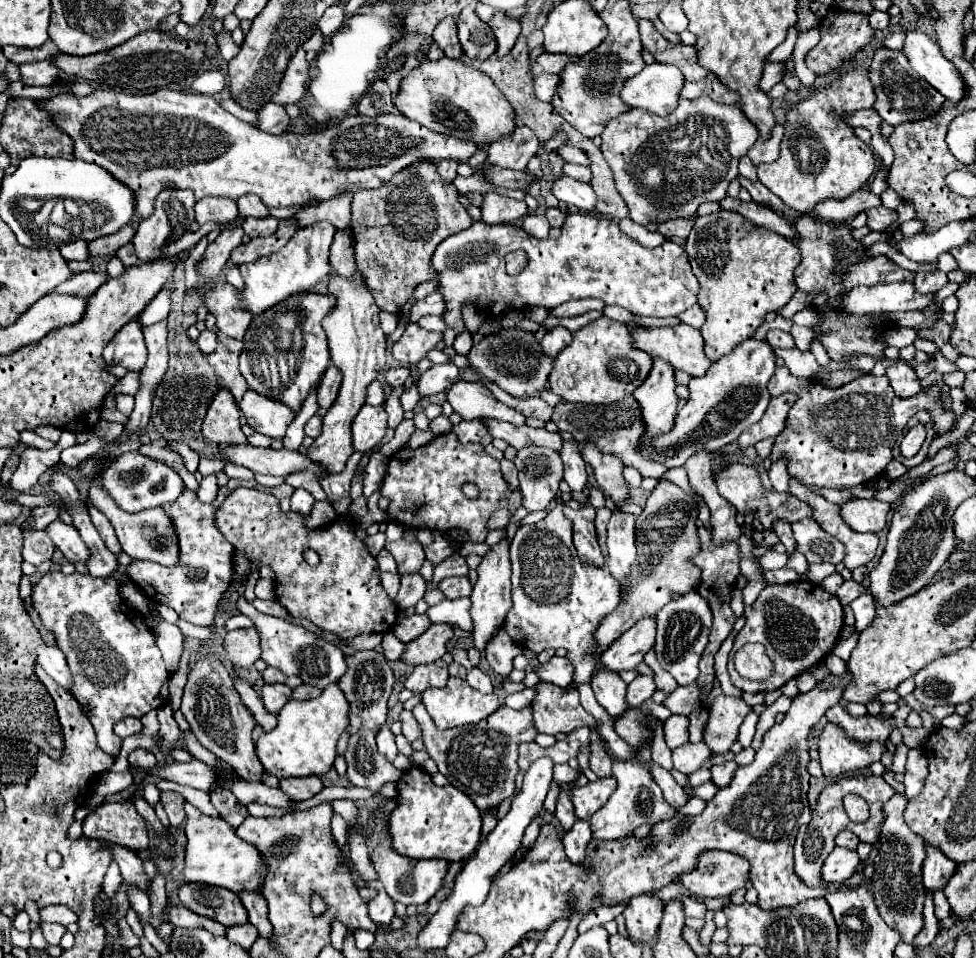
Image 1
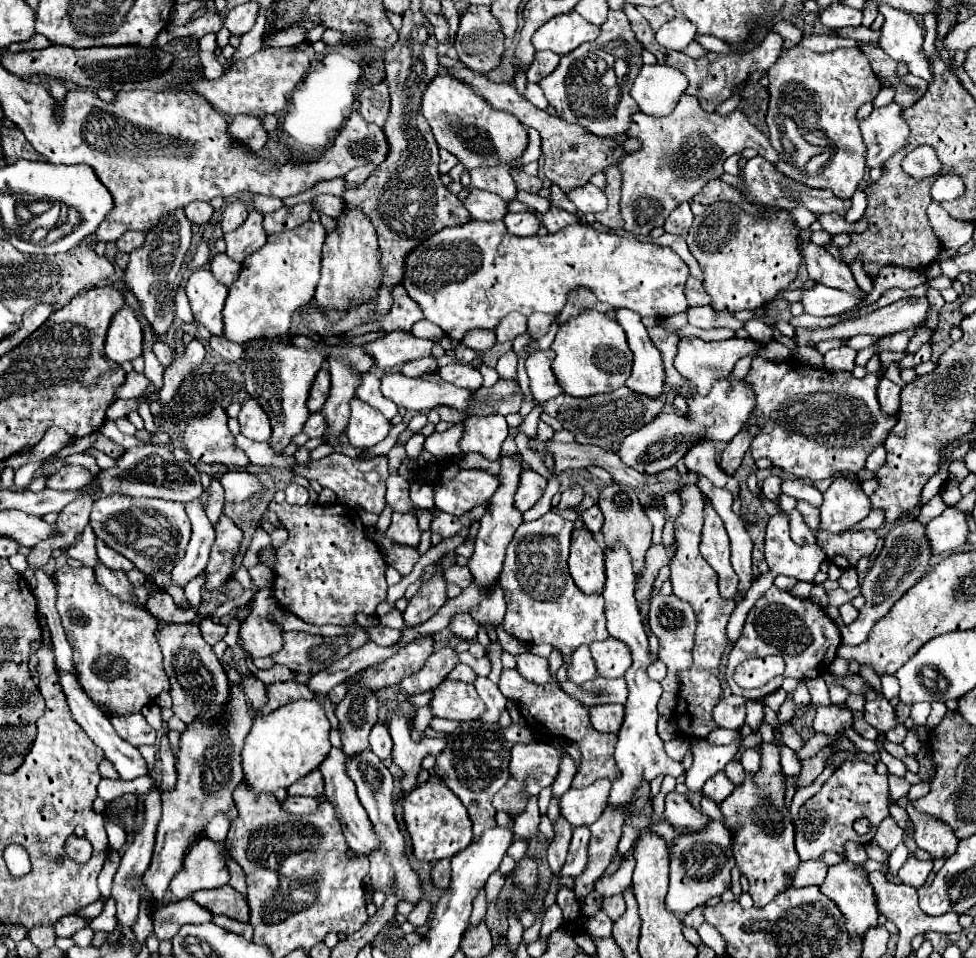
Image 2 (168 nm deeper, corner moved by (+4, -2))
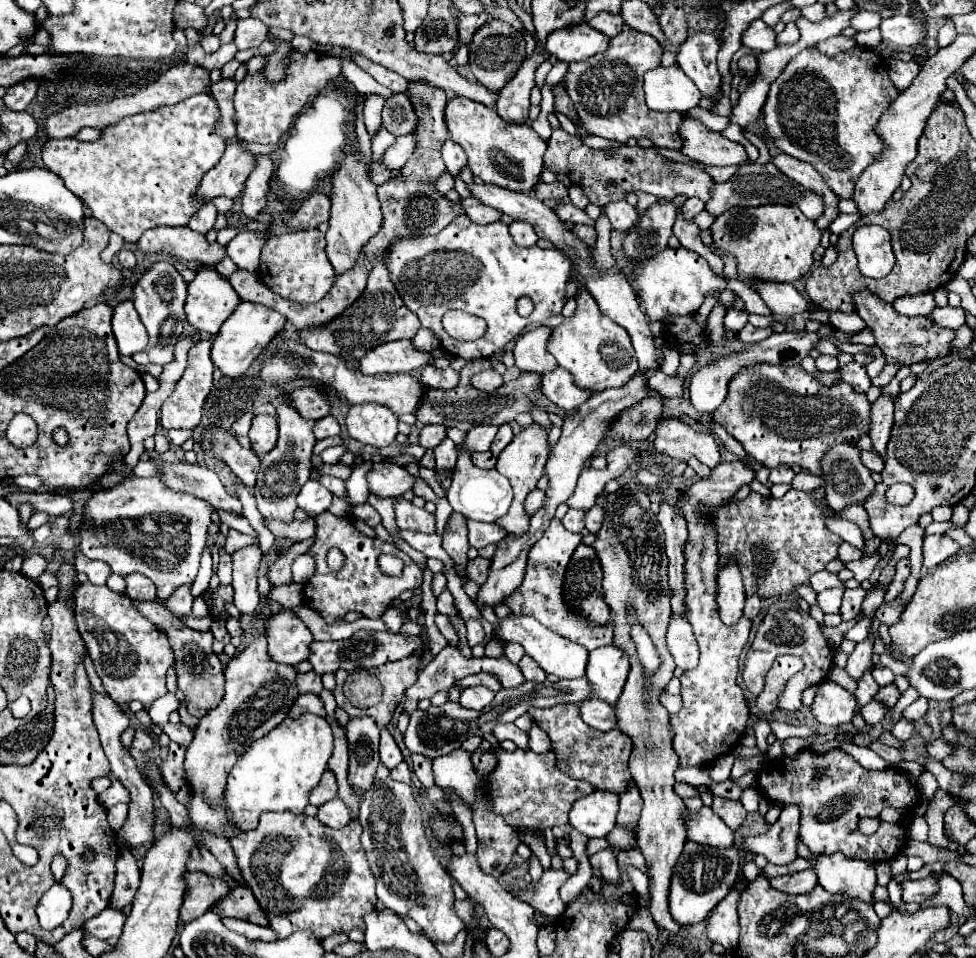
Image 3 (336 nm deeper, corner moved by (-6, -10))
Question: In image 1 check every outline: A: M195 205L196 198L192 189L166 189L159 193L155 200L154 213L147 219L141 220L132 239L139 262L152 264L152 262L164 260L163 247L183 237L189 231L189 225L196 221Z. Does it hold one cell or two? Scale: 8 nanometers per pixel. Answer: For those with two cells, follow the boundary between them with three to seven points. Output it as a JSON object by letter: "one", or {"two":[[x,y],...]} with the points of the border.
{"A":"one"}

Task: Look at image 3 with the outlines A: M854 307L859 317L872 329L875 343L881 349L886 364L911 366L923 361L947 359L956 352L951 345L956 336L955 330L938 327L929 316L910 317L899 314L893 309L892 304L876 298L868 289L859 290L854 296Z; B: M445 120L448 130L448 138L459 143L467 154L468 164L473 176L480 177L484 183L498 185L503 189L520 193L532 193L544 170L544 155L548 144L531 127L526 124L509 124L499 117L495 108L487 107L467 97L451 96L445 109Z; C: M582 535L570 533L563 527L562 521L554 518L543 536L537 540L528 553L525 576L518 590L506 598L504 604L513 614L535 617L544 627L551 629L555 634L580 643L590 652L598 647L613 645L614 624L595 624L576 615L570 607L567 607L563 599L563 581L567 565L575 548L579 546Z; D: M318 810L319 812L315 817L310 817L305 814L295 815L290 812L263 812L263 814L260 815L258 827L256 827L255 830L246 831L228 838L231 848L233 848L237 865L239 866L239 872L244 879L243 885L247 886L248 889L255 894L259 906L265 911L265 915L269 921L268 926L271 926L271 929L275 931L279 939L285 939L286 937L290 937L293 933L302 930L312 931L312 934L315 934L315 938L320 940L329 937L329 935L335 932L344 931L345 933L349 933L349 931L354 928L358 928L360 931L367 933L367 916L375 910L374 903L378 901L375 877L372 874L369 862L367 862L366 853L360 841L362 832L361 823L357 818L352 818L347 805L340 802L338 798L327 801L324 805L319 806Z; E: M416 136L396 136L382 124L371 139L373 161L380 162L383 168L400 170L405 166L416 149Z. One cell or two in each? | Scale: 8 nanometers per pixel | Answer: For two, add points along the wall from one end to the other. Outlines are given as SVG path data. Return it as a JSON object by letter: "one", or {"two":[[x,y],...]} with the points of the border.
{"A":"one","B":"one","C":"one","D":{"two":[[316,815],[321,822],[336,829],[352,820]]},"E":{"two":[[397,136],[395,141],[383,152],[379,158],[380,161]]}}

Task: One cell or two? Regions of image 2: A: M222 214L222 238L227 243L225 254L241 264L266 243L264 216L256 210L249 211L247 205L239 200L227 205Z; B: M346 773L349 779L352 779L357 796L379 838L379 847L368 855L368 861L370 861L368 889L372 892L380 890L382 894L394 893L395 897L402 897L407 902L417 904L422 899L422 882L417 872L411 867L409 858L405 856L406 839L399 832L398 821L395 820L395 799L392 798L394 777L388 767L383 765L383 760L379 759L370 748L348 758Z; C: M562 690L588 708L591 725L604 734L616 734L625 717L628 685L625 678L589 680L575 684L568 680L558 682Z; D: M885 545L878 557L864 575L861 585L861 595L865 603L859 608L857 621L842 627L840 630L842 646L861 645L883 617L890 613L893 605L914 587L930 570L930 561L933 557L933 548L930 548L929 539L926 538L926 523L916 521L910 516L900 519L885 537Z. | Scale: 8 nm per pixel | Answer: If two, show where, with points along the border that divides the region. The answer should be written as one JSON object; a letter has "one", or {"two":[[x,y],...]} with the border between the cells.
{"A":{"two":[[250,211],[240,225],[224,234]]},"B":"one","C":{"two":[[623,707],[617,703],[608,703],[594,704],[588,708]]},"D":"one"}

